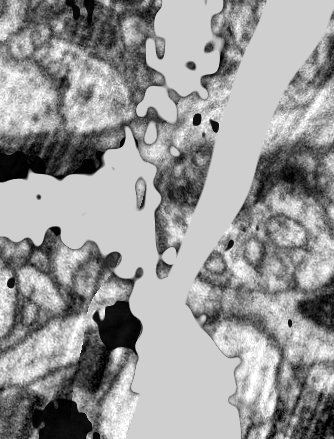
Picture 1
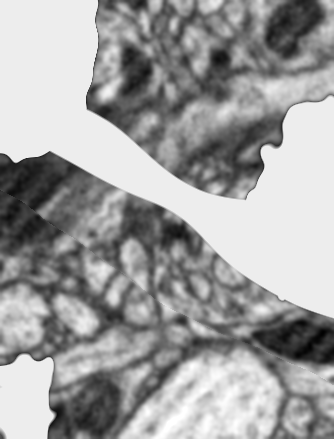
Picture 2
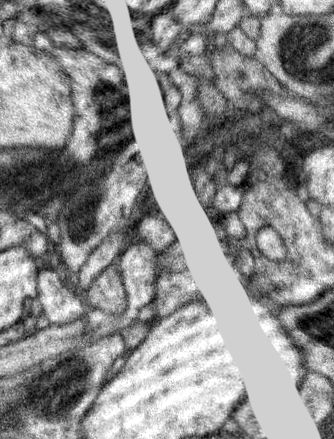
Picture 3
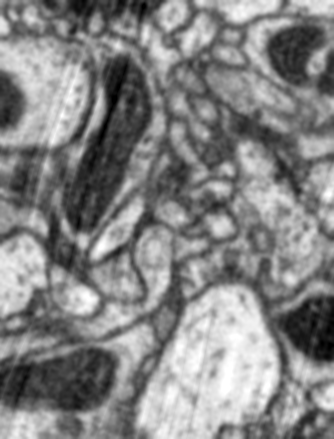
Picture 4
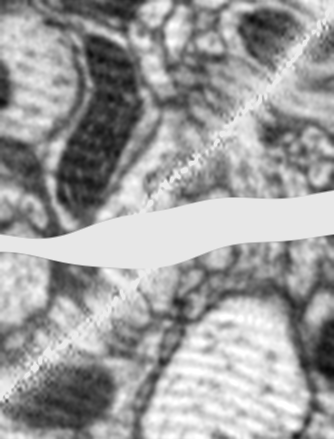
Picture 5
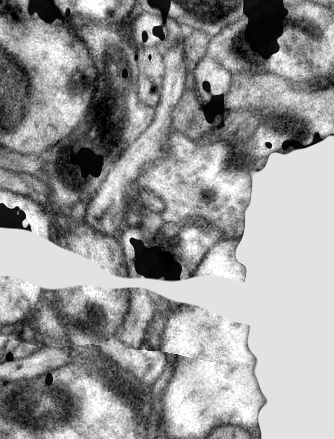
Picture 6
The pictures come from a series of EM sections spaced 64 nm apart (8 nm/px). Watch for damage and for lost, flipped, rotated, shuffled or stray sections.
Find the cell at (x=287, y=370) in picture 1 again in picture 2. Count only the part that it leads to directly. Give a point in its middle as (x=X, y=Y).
(x=297, y=415)

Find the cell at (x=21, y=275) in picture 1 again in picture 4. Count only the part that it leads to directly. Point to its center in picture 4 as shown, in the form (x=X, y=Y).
(x=77, y=298)

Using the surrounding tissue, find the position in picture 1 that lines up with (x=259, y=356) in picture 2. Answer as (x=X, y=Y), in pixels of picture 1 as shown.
(x=269, y=315)

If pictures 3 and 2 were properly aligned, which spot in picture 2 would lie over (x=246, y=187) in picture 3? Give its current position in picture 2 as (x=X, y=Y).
(x=232, y=175)

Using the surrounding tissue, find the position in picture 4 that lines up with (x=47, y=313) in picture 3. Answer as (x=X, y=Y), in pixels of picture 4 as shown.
(x=61, y=301)

